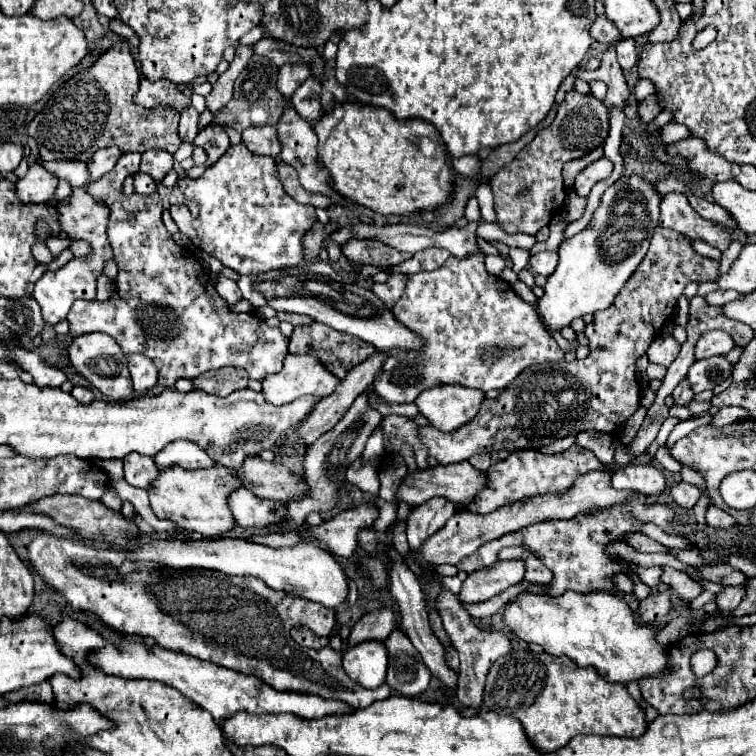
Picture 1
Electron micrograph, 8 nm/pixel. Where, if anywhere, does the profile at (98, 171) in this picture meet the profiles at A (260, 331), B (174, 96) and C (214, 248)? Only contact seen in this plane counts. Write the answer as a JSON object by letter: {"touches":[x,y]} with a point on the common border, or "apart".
{"A":{"touches":[101,176]},"B":"apart","C":"apart"}

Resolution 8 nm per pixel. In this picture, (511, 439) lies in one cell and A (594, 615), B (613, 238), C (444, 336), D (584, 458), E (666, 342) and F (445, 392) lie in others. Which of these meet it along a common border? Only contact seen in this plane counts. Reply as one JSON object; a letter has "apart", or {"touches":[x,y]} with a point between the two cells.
{"A":"apart","B":{"touches":[632,275]},"C":{"touches":[529,366]},"D":{"touches":[524,448]},"E":{"touches":[653,340]},"F":{"touches":[459,426]}}

